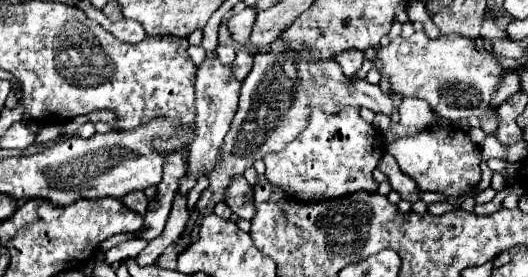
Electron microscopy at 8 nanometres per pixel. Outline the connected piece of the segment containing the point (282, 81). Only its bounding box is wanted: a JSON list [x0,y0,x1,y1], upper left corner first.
[190,38,392,244]

